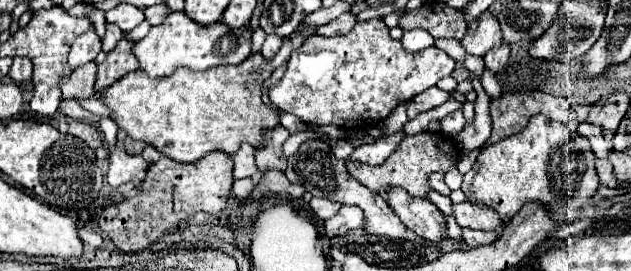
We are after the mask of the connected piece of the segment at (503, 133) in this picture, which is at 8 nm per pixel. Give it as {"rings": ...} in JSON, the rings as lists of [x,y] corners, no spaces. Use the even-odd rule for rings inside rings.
{"rings":[[[511,93],[511,95],[501,95],[499,99],[493,99],[491,101],[491,119],[493,119],[493,133],[491,137],[487,139],[485,145],[491,145],[491,143],[497,143],[513,133],[519,133],[523,129],[523,125],[527,125],[527,121],[533,117],[533,115],[545,115],[545,117],[551,117],[553,121],[561,121],[565,123],[565,127],[569,129],[569,133],[575,133],[575,127],[579,125],[579,119],[575,115],[575,111],[571,109],[569,101],[565,97],[553,97],[549,93]],[[563,111],[571,111],[569,115],[563,113]]]}

